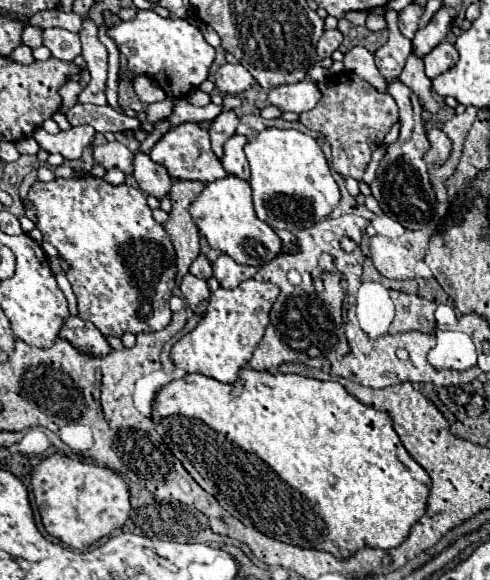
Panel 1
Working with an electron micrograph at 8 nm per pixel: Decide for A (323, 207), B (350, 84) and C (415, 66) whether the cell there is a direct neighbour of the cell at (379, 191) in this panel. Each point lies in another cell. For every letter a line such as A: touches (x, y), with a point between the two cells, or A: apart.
A: apart
B: touches (396, 103)
C: touches (412, 90)

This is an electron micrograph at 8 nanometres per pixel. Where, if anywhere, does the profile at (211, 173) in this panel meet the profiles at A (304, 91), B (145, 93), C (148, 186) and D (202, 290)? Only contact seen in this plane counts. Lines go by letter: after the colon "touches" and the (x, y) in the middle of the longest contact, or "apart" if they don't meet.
A: apart
B: apart
C: touches (160, 164)
D: apart

